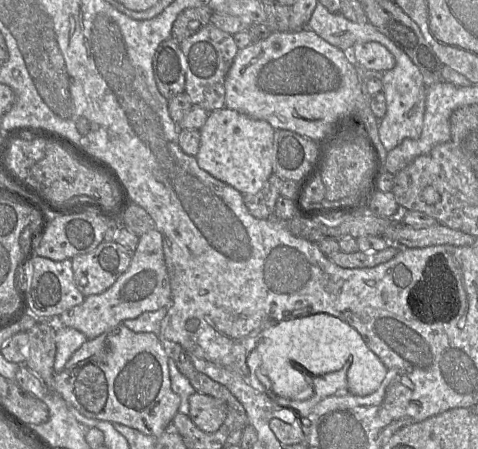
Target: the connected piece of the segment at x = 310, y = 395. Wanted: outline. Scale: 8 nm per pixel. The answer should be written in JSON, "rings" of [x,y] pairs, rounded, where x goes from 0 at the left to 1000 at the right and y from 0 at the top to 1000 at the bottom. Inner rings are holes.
{"rings":[[[732,797],[724,804],[720,815],[701,829],[680,835],[651,835],[653,862],[638,871],[640,891],[617,891],[586,884],[596,891],[596,906],[619,920],[642,922],[657,913],[663,900],[678,886],[692,882],[722,882],[732,878],[726,860],[724,831]]]}

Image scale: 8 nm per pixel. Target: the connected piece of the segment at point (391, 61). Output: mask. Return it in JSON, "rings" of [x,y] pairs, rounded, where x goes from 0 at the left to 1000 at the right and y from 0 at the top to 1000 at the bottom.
{"rings":[[[791,94],[745,98],[734,131],[751,156],[808,160],[824,151],[828,136],[814,111]]]}

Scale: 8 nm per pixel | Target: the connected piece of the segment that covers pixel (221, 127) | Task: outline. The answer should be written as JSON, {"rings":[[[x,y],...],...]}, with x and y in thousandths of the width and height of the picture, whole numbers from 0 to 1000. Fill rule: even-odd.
{"rings":[[[473,238],[437,249],[431,274],[416,290],[418,330],[408,347],[418,376],[448,396],[477,410],[506,434],[531,434],[573,388],[575,294],[577,290],[552,267],[533,267]]]}

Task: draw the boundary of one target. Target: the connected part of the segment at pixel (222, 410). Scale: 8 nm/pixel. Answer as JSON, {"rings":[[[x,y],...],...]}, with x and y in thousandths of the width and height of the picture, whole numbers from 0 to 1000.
{"rings":[[[408,873],[395,884],[393,927],[423,960],[452,962],[473,931],[473,902],[446,882]]]}

